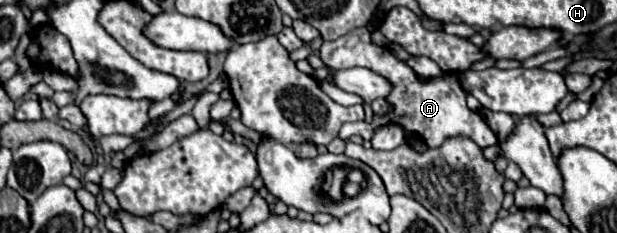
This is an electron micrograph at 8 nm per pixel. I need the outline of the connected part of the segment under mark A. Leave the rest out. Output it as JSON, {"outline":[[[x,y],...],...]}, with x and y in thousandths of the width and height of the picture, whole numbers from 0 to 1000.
{"outline":[[[577,120],[564,146],[558,146],[558,163],[548,163],[541,180],[525,180],[519,206],[519,249],[525,258],[525,275],[535,300],[554,300],[554,292],[574,292],[574,283],[600,292],[613,326],[626,335],[635,369],[632,403],[626,412],[626,429],[632,446],[632,481],[619,489],[619,498],[606,498],[603,524],[587,515],[587,524],[558,532],[551,558],[554,601],[567,601],[571,584],[583,584],[587,601],[603,601],[609,549],[626,541],[626,532],[648,532],[658,567],[681,584],[694,635],[713,635],[723,592],[736,592],[736,584],[762,592],[781,644],[807,618],[807,592],[794,558],[788,515],[775,481],[765,481],[755,455],[759,403],[746,361],[742,309],[729,309],[729,318],[716,318],[716,326],[687,343],[658,266],[645,258],[629,206],[603,189],[596,120]]]}

